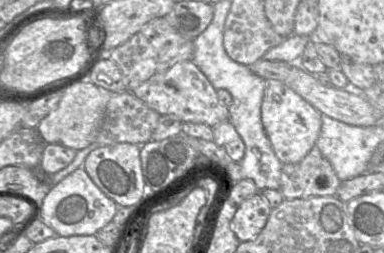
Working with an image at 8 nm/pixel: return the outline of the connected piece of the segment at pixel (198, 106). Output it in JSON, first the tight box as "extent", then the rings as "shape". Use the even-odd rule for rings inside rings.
{"extent":[131,59,230,127],"shape":[[[192,59],[177,62],[169,69],[154,74],[131,92],[160,115],[175,115],[183,123],[198,123],[214,127],[230,121],[228,107],[220,103],[217,90]]]}

